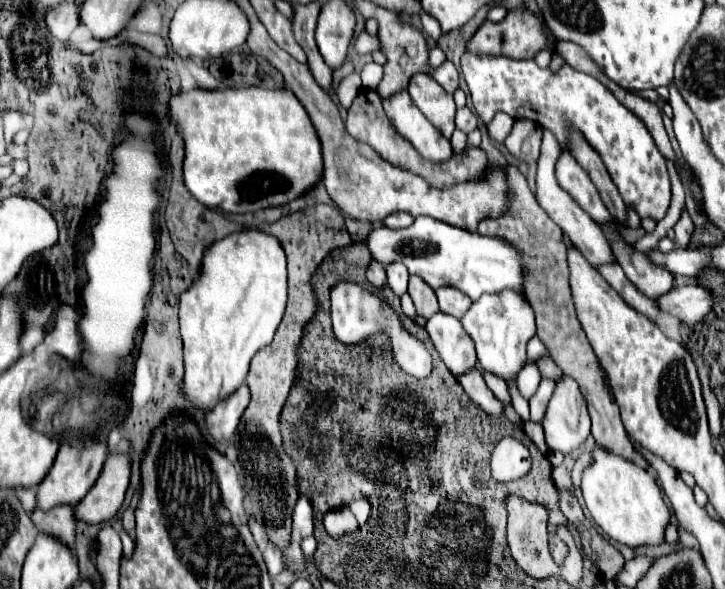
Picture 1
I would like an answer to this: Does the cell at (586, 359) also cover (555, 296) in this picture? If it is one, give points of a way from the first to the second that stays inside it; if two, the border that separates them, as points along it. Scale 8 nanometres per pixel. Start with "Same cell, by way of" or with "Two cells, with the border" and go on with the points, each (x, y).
Same cell, by way of (568, 330)

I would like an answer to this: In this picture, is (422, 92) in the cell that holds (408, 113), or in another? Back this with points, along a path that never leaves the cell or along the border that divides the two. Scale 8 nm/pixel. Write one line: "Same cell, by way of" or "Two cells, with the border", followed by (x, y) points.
Two cells, with the border (407, 90), (414, 104), (426, 116), (429, 123), (432, 123), (440, 131), (440, 134), (450, 141)

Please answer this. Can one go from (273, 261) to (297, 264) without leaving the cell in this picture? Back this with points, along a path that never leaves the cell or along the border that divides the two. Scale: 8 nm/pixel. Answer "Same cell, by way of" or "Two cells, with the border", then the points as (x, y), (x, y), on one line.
Two cells, with the border (272, 341), (284, 317), (287, 304), (286, 253), (275, 236), (254, 228)

